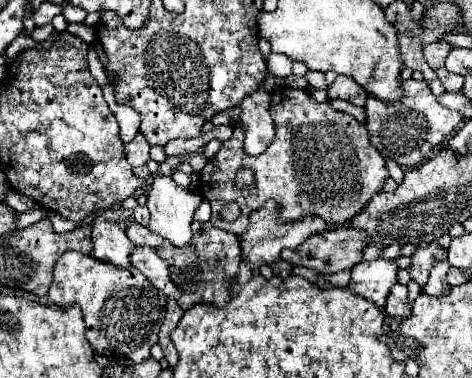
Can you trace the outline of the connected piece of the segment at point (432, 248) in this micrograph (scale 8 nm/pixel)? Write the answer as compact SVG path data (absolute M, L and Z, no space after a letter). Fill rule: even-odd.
M428 245L428 247L420 247L414 255L412 255L412 261L414 265L410 267L410 275L412 279L424 287L428 283L428 273L432 269L432 265L440 259L446 259L448 257L448 251L446 249L440 249L438 245Z

